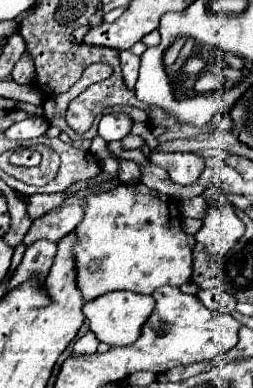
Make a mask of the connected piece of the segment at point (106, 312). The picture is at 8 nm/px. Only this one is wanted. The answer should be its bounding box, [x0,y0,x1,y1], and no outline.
[83,293,153,347]

